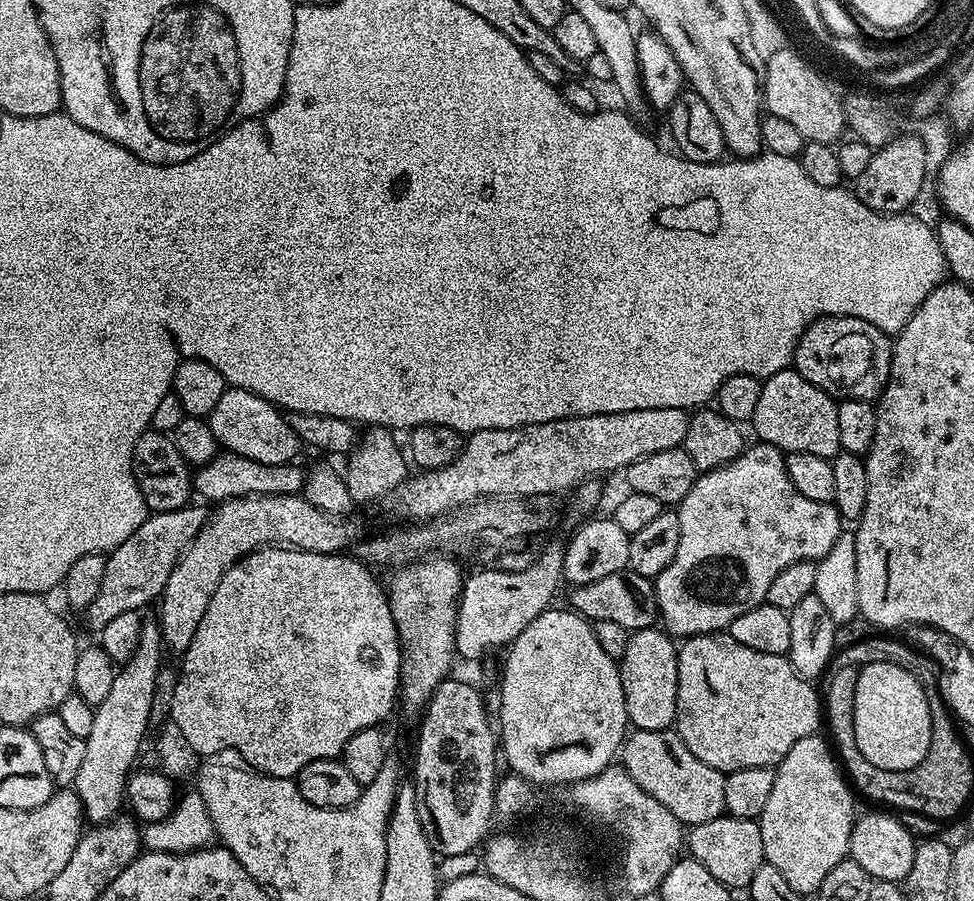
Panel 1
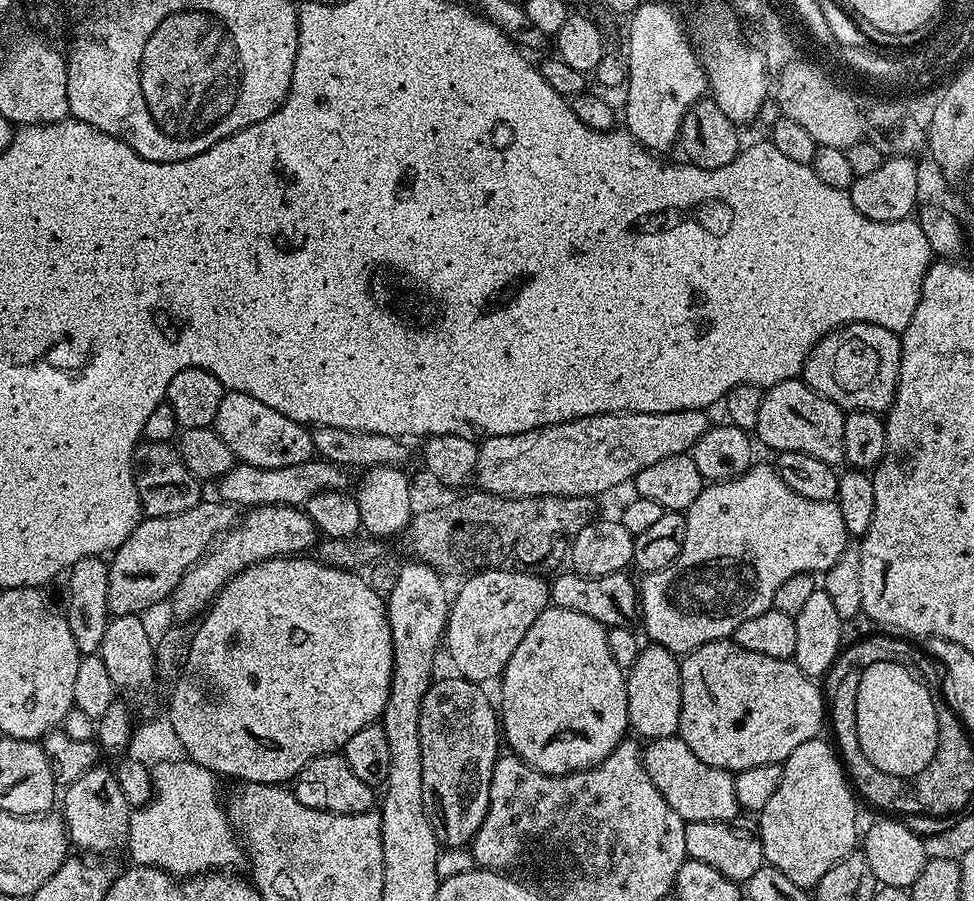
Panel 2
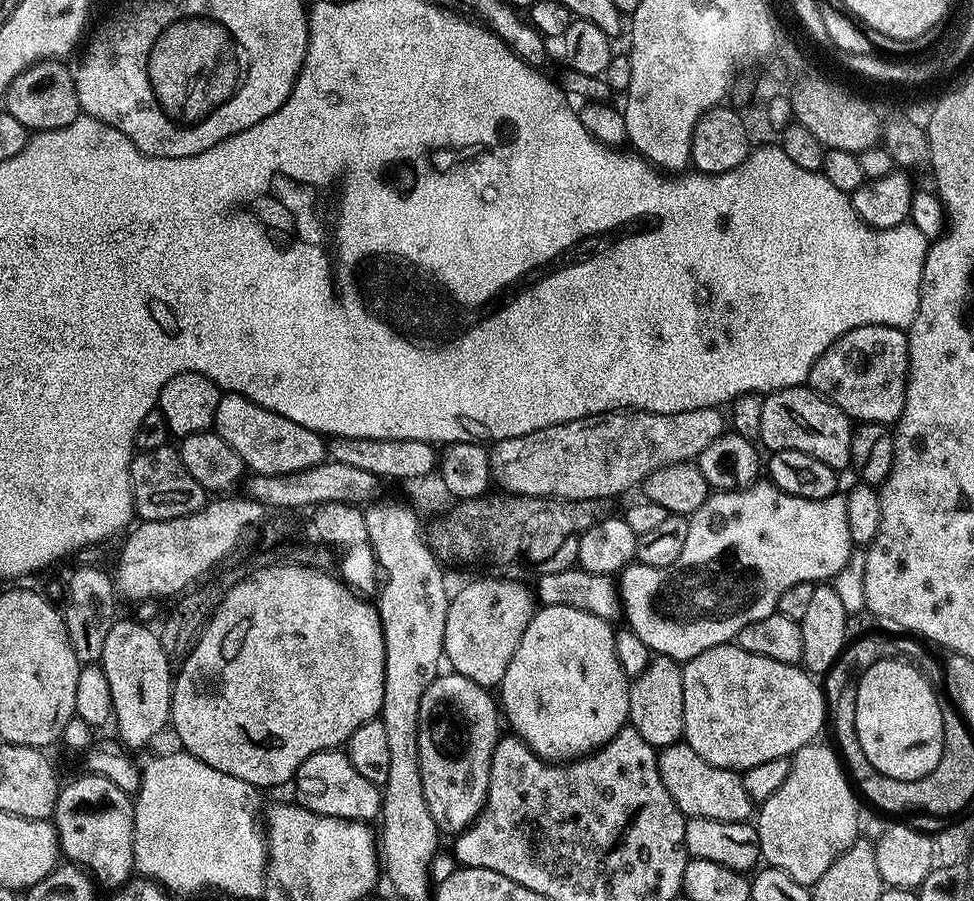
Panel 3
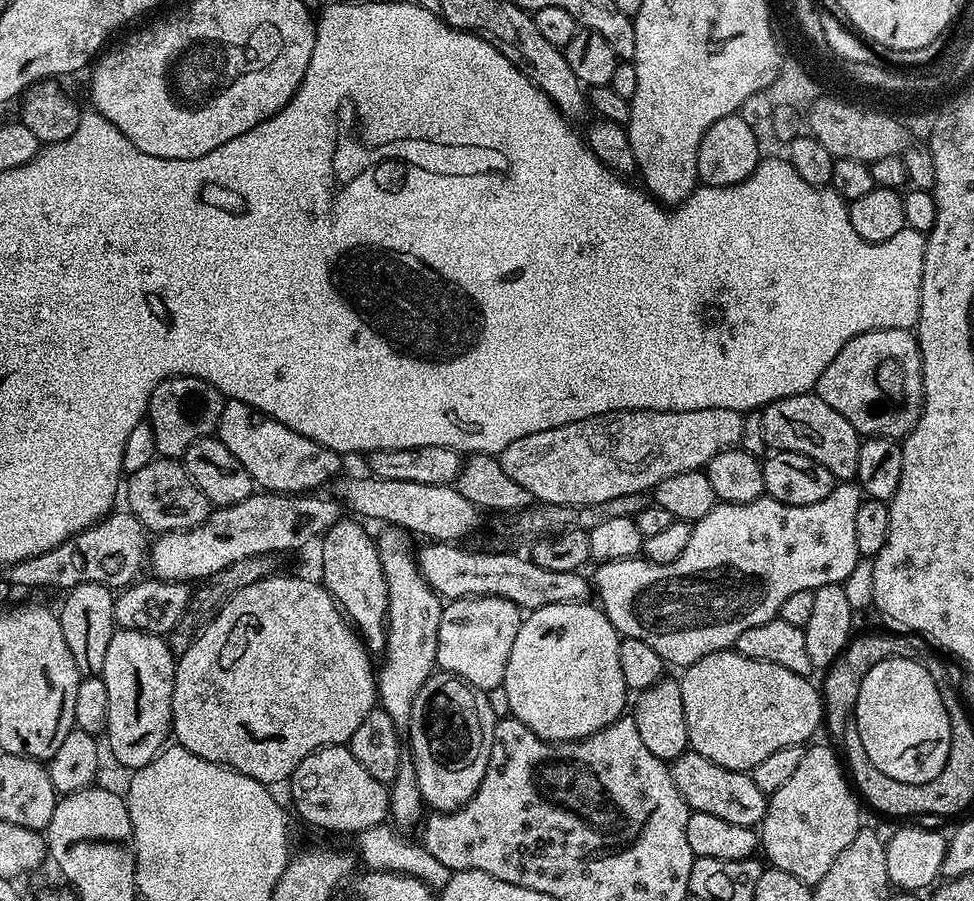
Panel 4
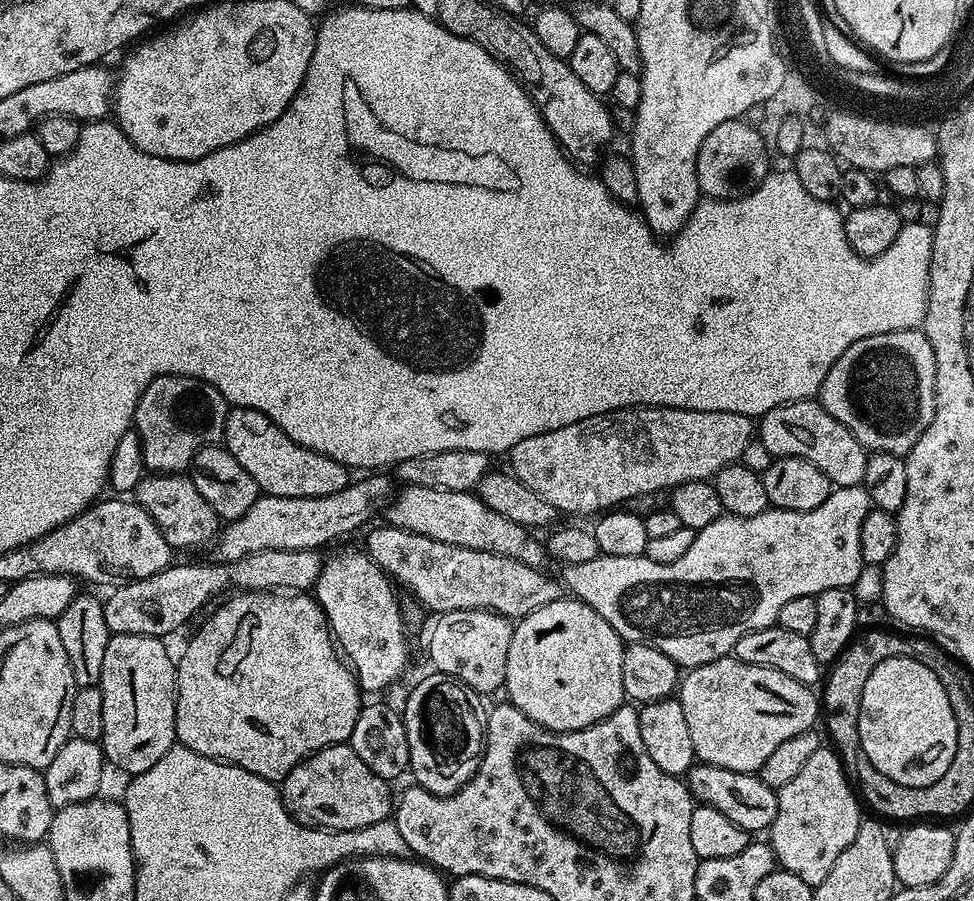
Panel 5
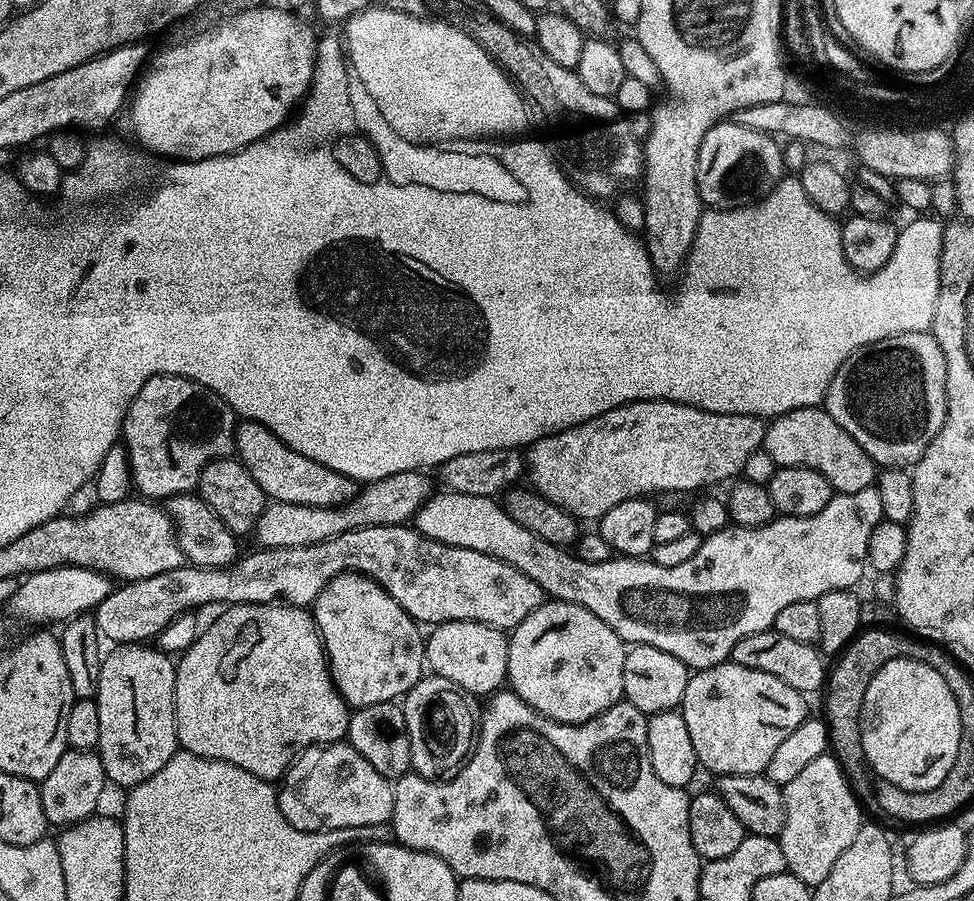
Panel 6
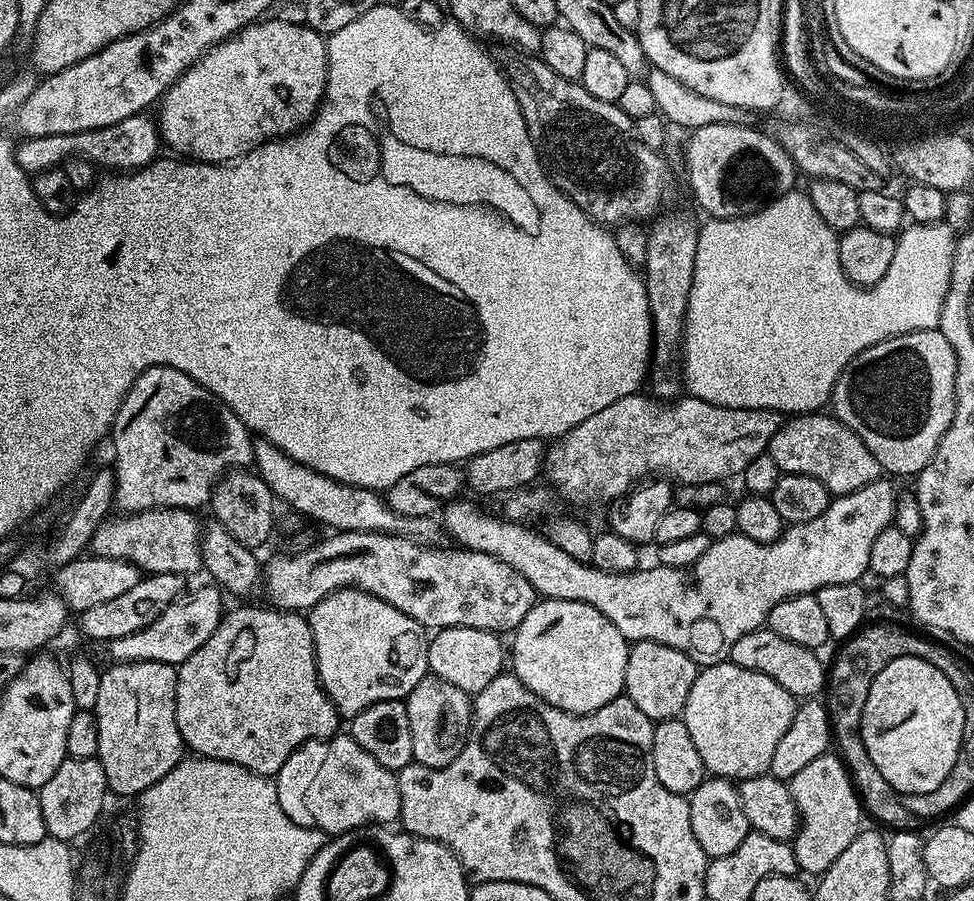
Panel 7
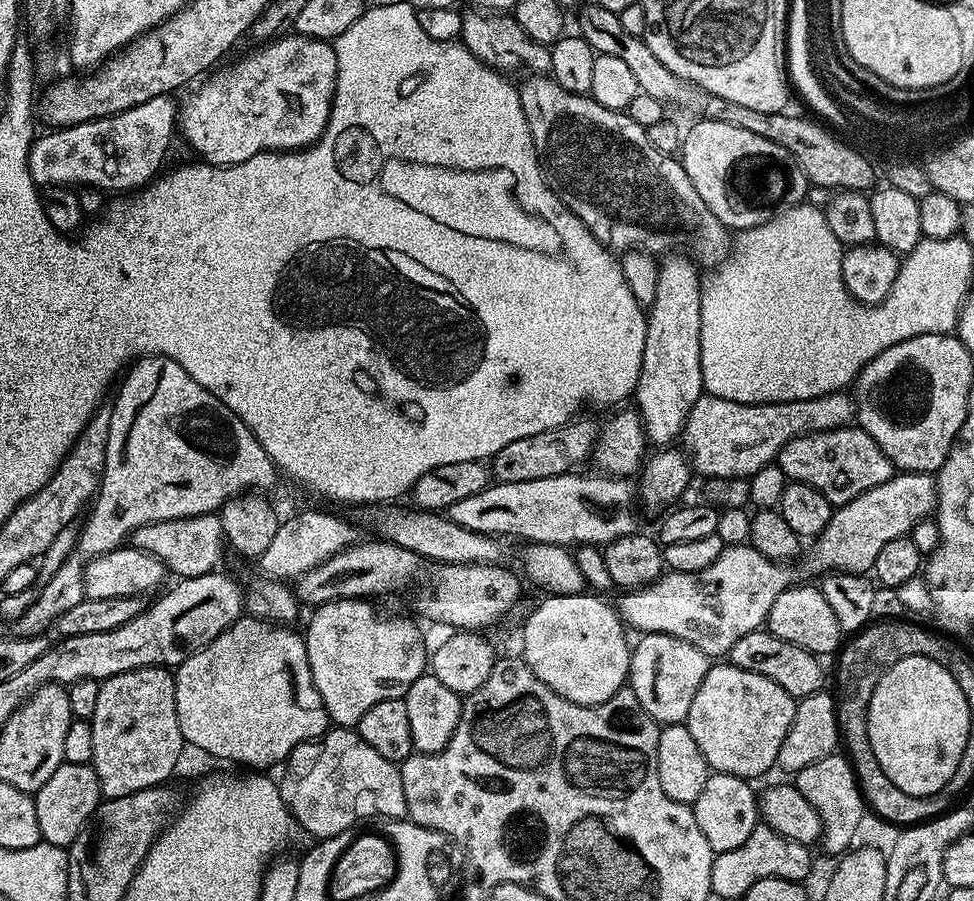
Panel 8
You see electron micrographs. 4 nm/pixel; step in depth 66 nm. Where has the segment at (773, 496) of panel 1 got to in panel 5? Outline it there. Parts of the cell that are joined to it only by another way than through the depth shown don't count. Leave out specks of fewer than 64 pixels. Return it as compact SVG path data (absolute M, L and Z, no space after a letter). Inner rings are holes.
M855 484L849 488L833 487L830 498L826 498L826 502L822 502L822 506L817 506L815 510L799 512L798 510L782 510L770 506L762 514L754 514L754 518L742 518L727 514L719 516L714 522L710 522L710 526L706 526L701 532L696 533L690 550L686 550L686 554L682 554L682 558L678 558L678 562L652 564L650 568L652 572L624 572L626 562L622 558L600 554L593 561L582 562L581 565L567 565L563 569L562 584L567 591L568 588L572 591L569 593L575 599L590 605L598 615L606 618L606 622L610 622L610 626L618 633L621 640L634 644L653 644L658 650L662 650L662 654L666 654L666 658L670 658L681 669L697 668L706 662L721 660L724 656L729 655L733 646L738 642L738 638L742 638L742 634L750 634L754 630L773 627L778 618L778 610L782 610L782 606L786 606L786 602L803 596L817 597L820 593L835 588L852 588L865 565L860 545L862 542L862 522L866 522L866 514L872 509L870 494L861 485Z

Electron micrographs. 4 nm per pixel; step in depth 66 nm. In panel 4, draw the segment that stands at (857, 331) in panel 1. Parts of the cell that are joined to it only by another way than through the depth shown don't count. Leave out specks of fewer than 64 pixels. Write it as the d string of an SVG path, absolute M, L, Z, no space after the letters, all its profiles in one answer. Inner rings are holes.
M878 328L874 332L864 332L855 336L822 370L814 389L815 395L826 402L826 406L834 406L850 426L859 432L861 437L881 436L897 442L914 430L920 413L924 411L924 383L922 382L922 358L915 335L907 328Z

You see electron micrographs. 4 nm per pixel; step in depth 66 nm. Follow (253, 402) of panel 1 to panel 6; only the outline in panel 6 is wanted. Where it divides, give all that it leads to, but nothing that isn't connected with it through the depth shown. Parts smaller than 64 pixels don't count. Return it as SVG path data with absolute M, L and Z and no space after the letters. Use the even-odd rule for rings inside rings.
M240 420L237 423L234 452L250 478L262 486L269 501L294 506L336 508L340 504L348 504L356 497L357 481L338 474L338 470L330 470L330 466L322 466L322 462L314 462L314 458L298 454L298 450L290 450L282 438L253 420Z

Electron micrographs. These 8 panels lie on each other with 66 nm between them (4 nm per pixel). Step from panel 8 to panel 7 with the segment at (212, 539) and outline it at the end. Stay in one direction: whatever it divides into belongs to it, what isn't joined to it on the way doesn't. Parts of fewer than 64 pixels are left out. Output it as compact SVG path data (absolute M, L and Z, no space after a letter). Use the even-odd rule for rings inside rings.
M151 508L145 512L129 512L127 514L109 515L97 529L94 530L90 548L95 555L102 558L114 558L130 562L135 568L139 568L148 574L178 574L191 577L191 572L200 572L204 559L200 553L201 521L196 521L197 516L187 508Z

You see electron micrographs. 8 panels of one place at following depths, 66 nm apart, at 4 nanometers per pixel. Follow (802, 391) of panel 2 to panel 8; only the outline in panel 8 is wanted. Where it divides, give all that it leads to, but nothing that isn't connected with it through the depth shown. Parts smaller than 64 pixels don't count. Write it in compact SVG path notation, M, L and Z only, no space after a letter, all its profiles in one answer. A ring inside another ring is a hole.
M858 426L846 428L831 428L821 432L807 432L805 436L795 436L786 446L782 446L778 457L780 468L788 475L789 481L814 486L818 494L826 494L826 498L833 506L839 506L858 498L858 494L866 494L866 490L874 490L874 486L882 486L882 482L889 480L894 474L890 458L882 454L878 442L870 438Z

